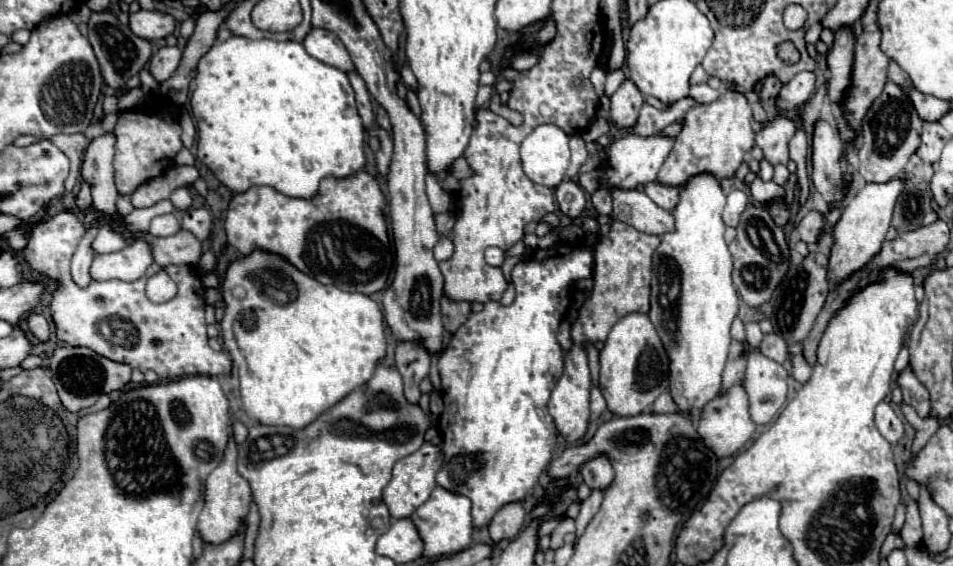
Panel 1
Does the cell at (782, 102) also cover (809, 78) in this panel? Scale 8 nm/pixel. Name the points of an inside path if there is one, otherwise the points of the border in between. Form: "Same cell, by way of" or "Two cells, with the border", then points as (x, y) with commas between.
Same cell, by way of (802, 92)

